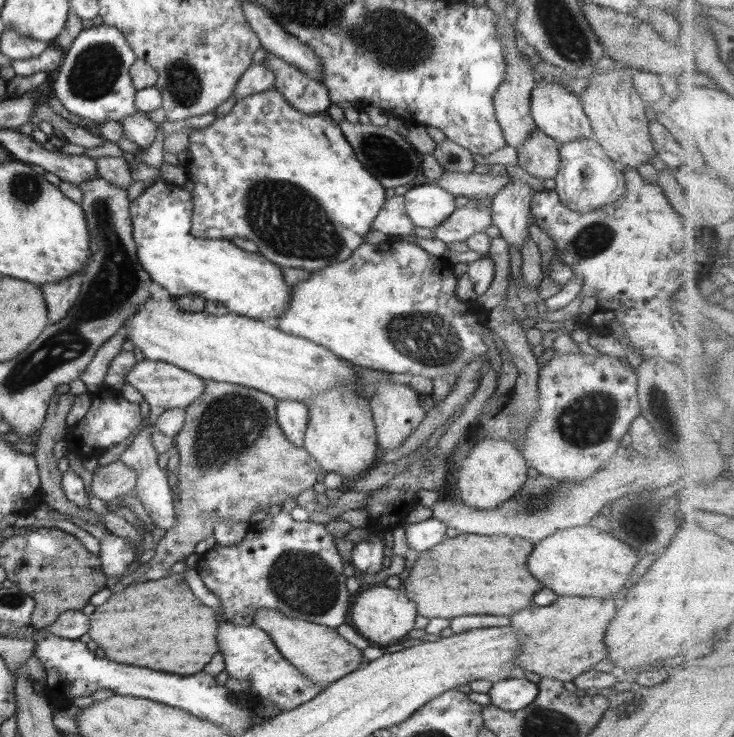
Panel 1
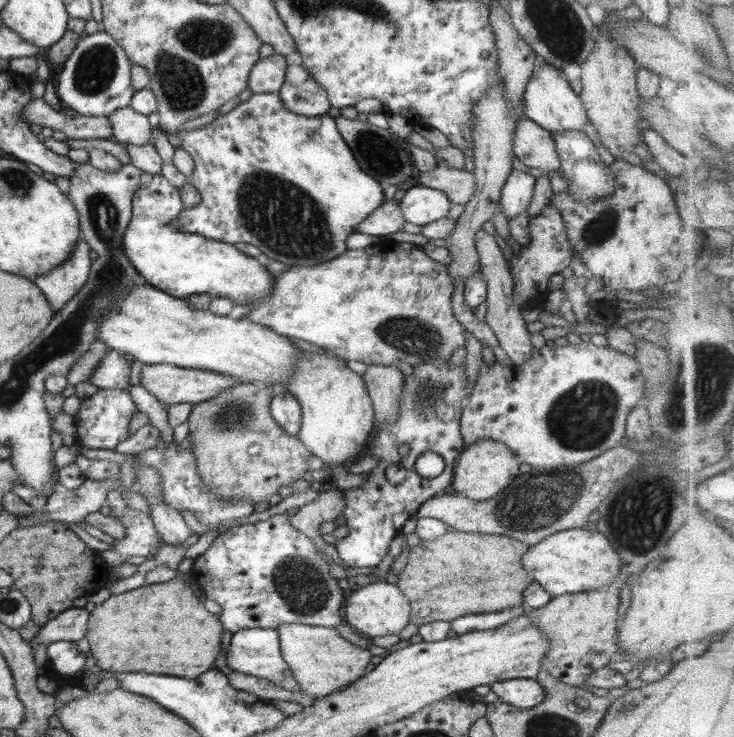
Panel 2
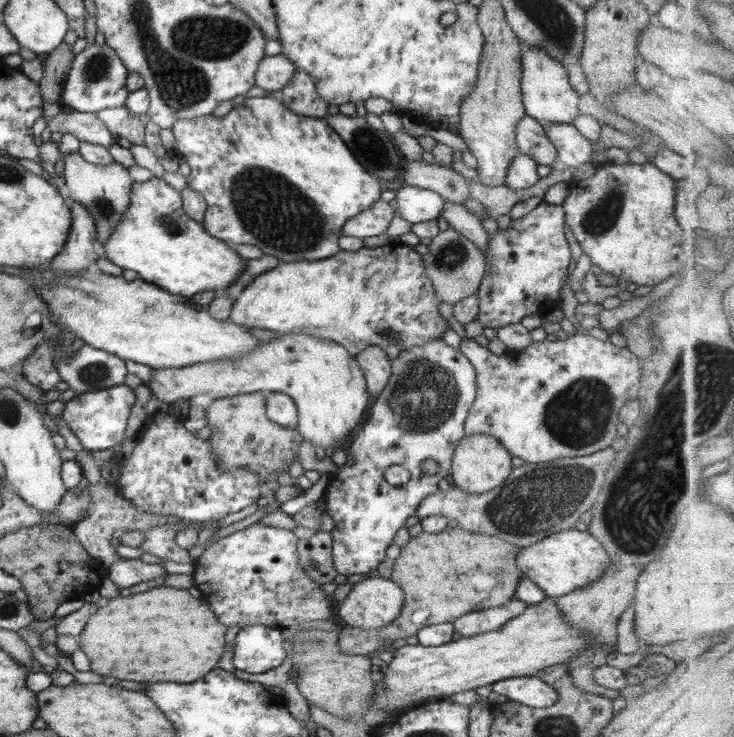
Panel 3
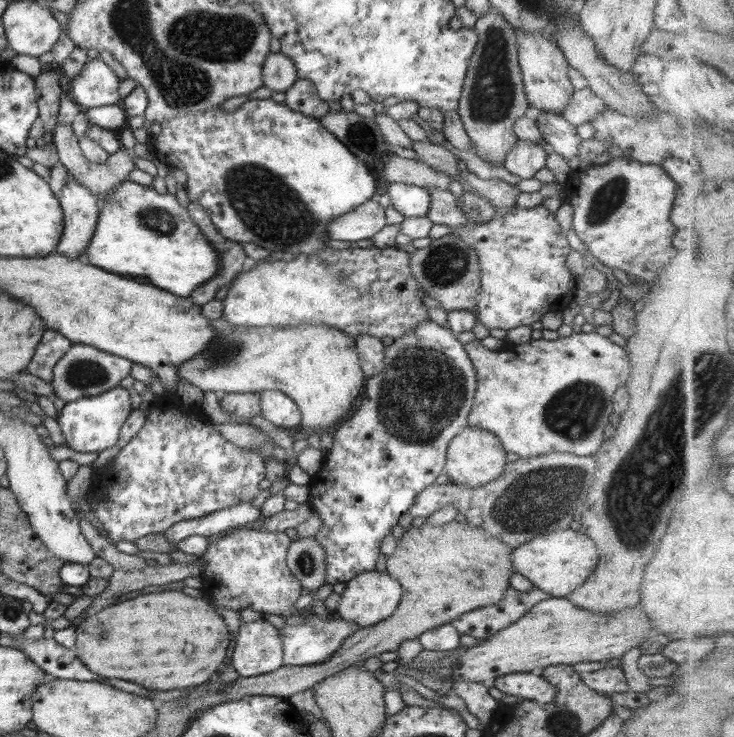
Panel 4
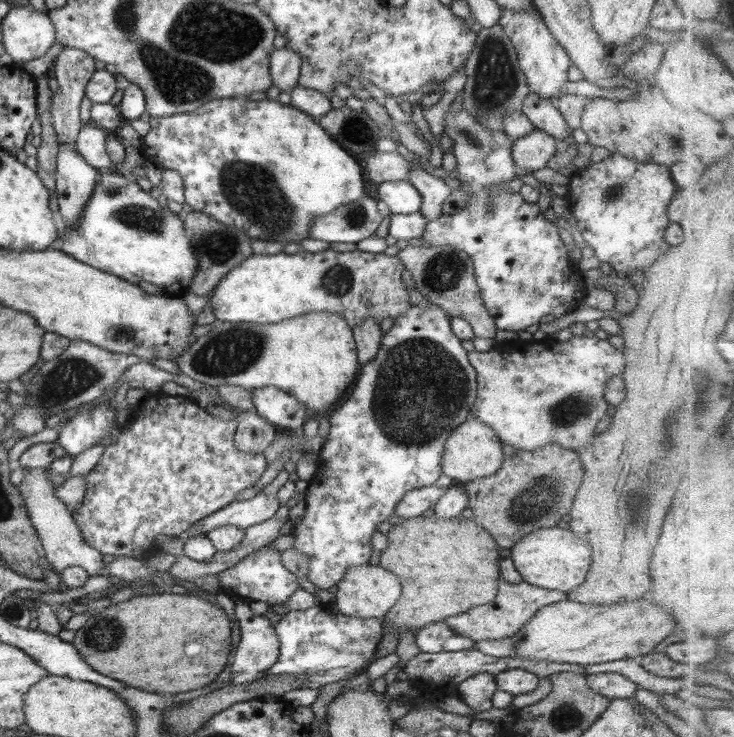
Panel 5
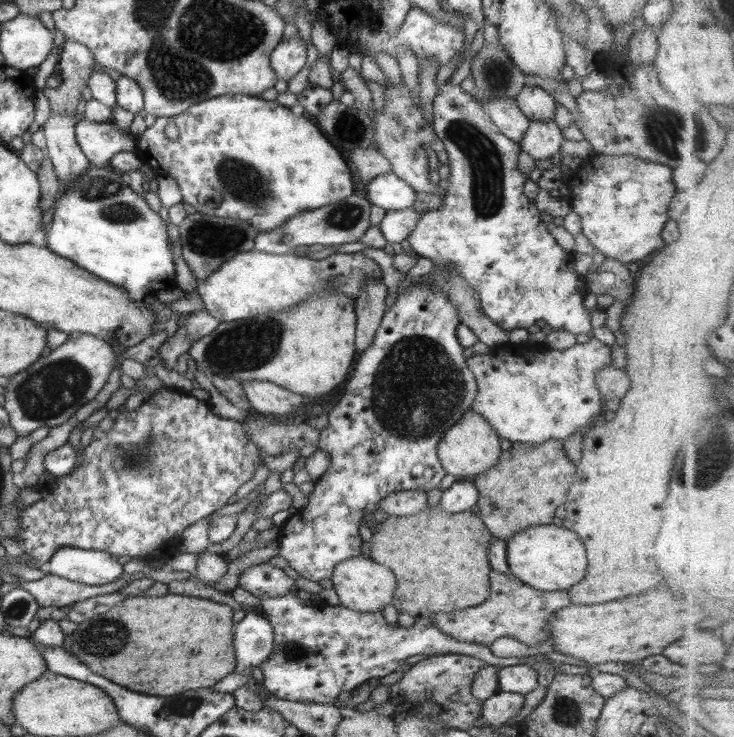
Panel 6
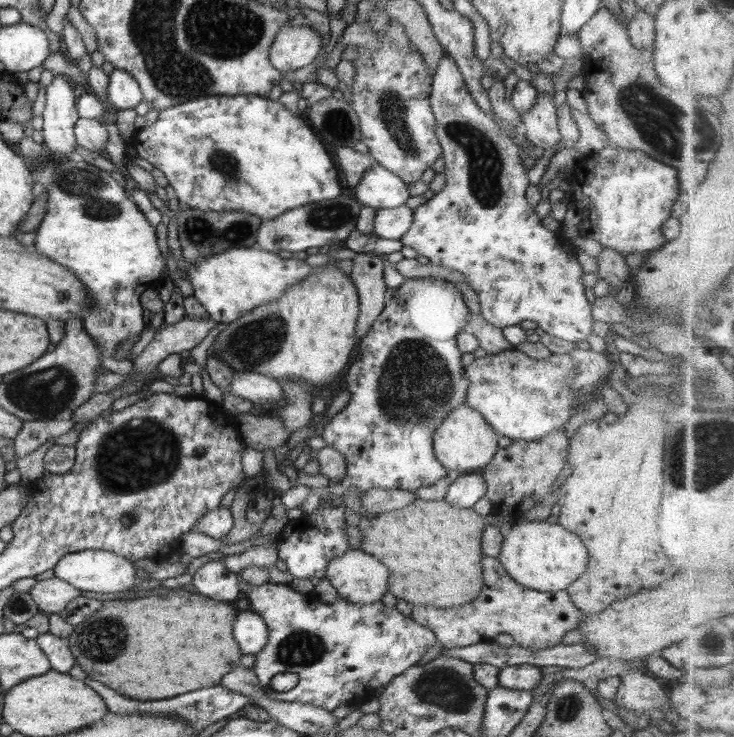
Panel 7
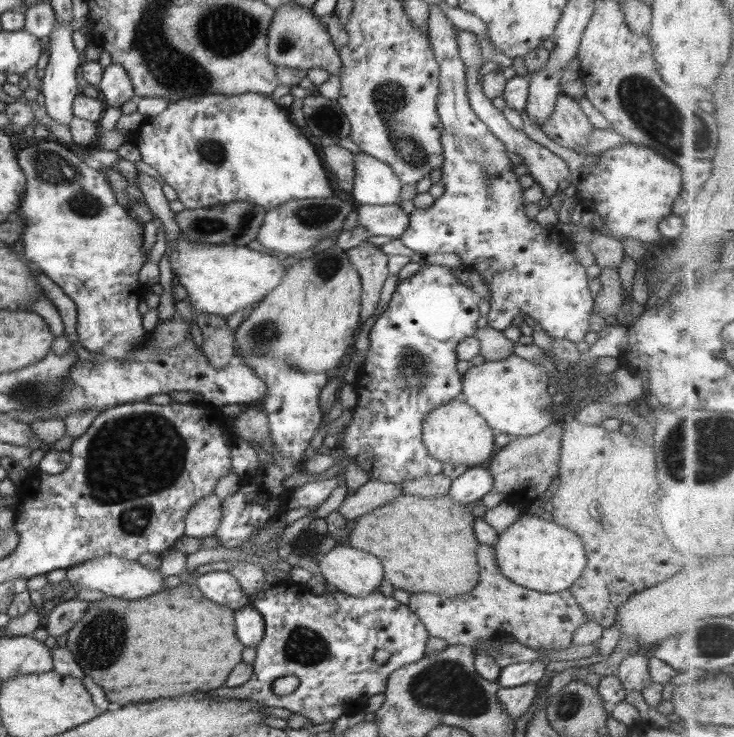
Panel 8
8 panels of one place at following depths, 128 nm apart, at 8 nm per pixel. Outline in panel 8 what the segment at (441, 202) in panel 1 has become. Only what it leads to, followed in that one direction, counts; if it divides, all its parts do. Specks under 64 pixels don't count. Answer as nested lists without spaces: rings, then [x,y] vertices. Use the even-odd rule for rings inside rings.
[[[354,153],[354,184],[351,190],[352,198],[359,204],[388,205],[398,204],[402,194],[402,182],[388,164],[366,153]]]

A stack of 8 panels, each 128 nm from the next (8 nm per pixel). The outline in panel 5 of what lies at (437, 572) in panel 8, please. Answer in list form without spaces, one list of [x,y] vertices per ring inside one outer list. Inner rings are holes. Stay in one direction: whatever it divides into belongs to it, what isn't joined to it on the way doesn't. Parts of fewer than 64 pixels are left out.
[[[429,512],[404,519],[400,524],[392,525],[392,529],[385,533],[388,547],[380,554],[380,566],[398,576],[401,582],[402,594],[398,602],[384,616],[382,628],[386,625],[396,627],[396,633],[414,631],[426,627],[427,624],[444,621],[450,616],[457,616],[475,606],[490,604],[498,594],[498,579],[500,564],[498,556],[502,548],[485,528],[476,524],[474,518],[452,517],[444,519]]]

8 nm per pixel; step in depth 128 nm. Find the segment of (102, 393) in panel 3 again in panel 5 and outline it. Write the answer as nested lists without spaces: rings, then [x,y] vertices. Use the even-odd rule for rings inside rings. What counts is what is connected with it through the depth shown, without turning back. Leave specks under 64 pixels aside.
[[[109,401],[88,409],[80,406],[79,413],[63,424],[56,440],[69,455],[78,455],[110,436],[112,426],[119,425],[116,414],[117,409],[110,410]]]

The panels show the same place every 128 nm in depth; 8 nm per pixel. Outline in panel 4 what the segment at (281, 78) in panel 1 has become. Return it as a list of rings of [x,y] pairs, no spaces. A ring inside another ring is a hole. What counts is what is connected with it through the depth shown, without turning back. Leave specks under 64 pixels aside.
[[[299,78],[284,93],[283,103],[296,112],[306,113],[306,116],[321,119],[330,111],[329,102],[320,99],[316,87],[310,80]]]

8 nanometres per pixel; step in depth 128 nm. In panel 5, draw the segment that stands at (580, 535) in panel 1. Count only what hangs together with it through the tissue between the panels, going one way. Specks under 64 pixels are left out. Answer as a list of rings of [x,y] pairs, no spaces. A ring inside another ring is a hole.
[[[558,526],[536,529],[514,543],[506,552],[510,552],[508,557],[513,560],[524,582],[549,591],[569,593],[579,587],[586,580],[592,564],[591,546],[574,532]]]

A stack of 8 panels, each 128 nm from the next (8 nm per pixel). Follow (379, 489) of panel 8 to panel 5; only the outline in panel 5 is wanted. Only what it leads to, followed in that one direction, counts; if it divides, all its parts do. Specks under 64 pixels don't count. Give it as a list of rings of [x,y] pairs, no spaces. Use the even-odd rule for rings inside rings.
[[[426,486],[407,492],[396,505],[395,514],[404,519],[420,517],[432,511],[438,499],[446,493],[446,488],[438,486]]]

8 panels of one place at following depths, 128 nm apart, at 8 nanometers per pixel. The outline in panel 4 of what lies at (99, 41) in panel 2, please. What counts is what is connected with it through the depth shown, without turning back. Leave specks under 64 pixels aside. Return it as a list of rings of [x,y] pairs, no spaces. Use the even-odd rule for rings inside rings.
[[[94,58],[86,62],[82,72],[67,83],[67,91],[71,99],[81,110],[120,104],[122,96],[118,92],[121,79],[102,58]]]

